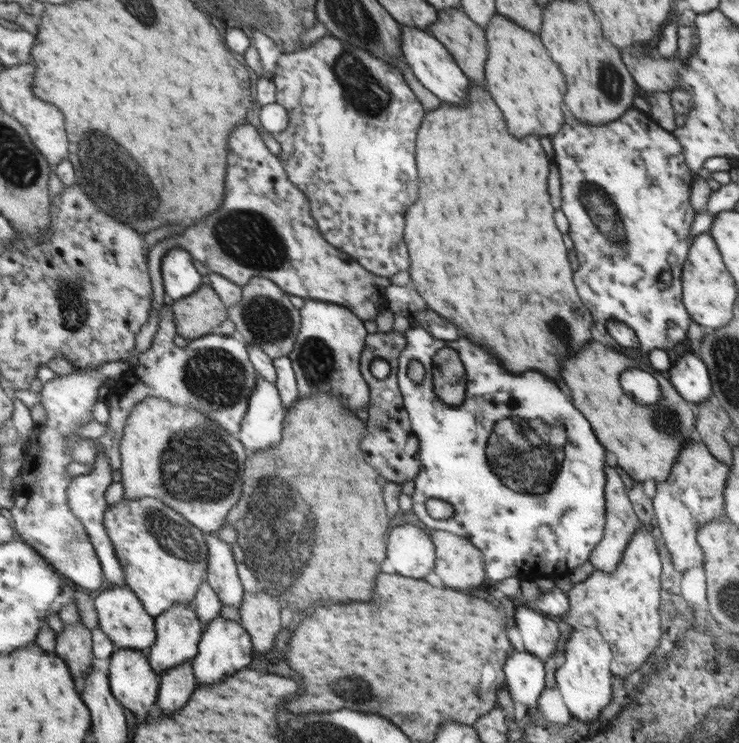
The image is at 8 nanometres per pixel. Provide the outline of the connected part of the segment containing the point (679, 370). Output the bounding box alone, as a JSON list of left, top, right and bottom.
[668,352,711,404]

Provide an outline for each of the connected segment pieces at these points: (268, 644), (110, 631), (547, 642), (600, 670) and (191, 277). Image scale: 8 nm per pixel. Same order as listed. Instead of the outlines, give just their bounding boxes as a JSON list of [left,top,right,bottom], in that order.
[[239,588,283,652],[94,586,156,652],[515,604,559,662],[554,627,611,722],[161,247,203,301]]

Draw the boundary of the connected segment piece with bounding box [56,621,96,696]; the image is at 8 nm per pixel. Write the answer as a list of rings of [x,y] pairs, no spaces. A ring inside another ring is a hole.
[[[82,621],[74,625],[64,625],[62,633],[56,637],[56,652],[69,665],[73,672],[76,686],[83,696],[85,677],[95,662],[92,630]]]

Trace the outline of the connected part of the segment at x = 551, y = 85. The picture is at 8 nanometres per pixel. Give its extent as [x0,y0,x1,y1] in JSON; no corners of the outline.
[484,14,565,136]

